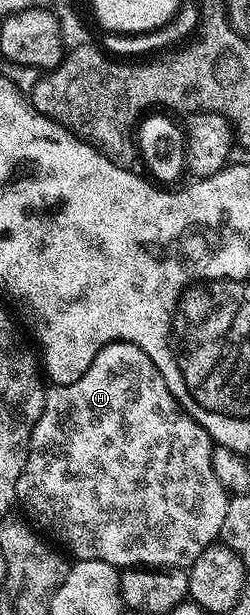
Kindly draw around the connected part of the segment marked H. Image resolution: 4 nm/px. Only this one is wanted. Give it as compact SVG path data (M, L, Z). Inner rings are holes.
M109 343L98 350L92 365L80 378L68 385L54 385L47 390L44 409L32 429L26 464L20 473L17 502L26 506L27 516L38 518L39 528L47 527L60 542L66 543L65 550L71 556L74 554L75 560L104 561L119 569L141 566L189 568L196 557L200 557L200 553L204 553L204 549L211 547L221 536L228 496L220 481L216 481L216 473L212 473L210 434L172 397L168 385L164 385L164 377L160 377L156 365L152 365L145 351L141 351L136 343Z

